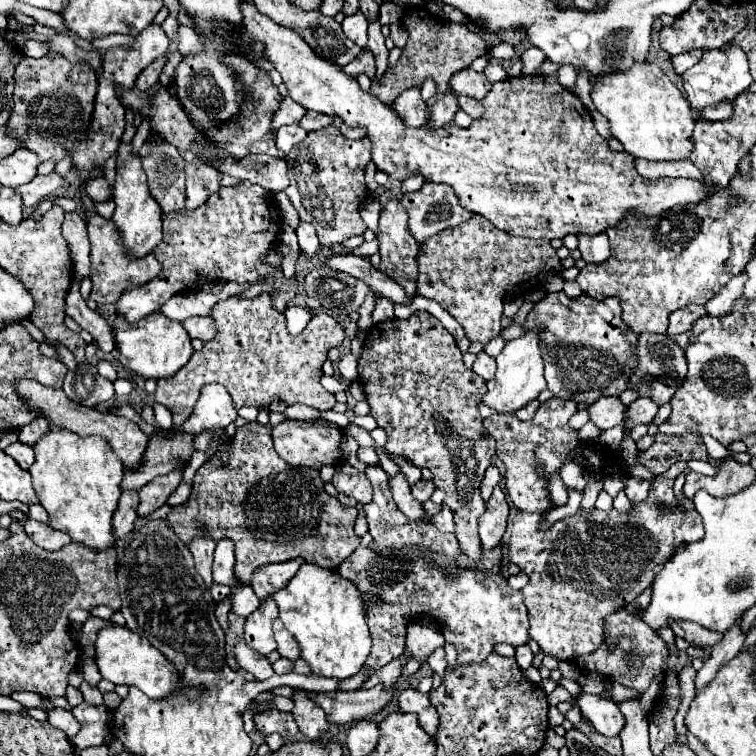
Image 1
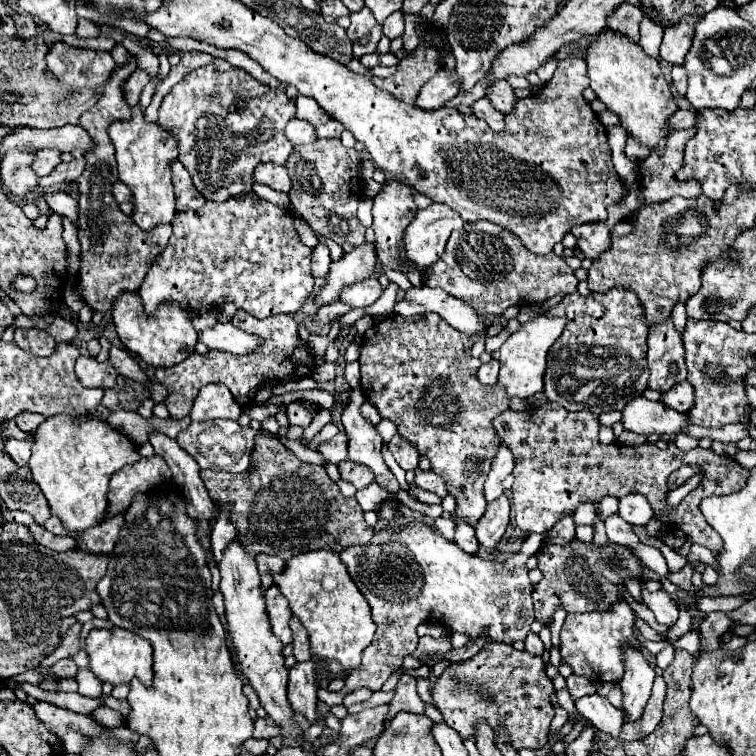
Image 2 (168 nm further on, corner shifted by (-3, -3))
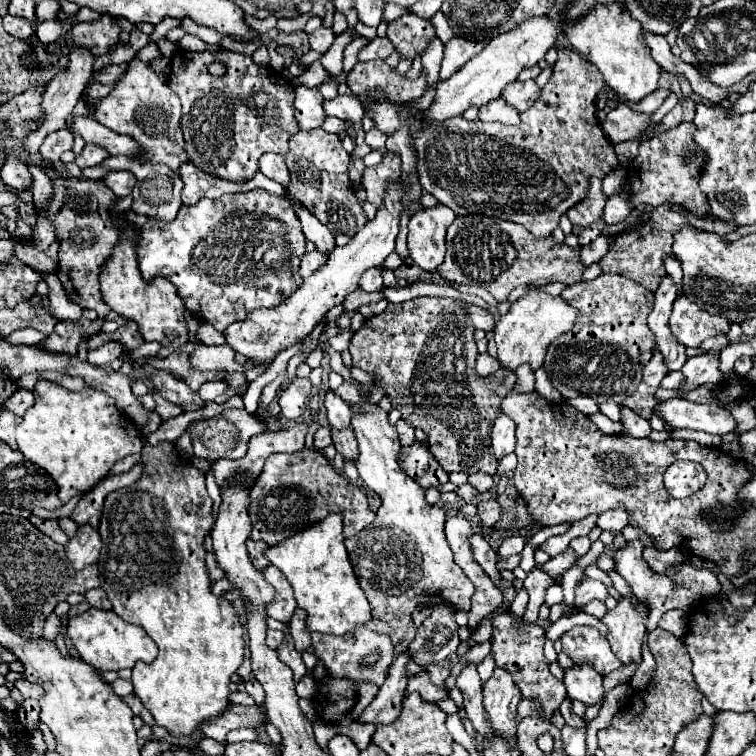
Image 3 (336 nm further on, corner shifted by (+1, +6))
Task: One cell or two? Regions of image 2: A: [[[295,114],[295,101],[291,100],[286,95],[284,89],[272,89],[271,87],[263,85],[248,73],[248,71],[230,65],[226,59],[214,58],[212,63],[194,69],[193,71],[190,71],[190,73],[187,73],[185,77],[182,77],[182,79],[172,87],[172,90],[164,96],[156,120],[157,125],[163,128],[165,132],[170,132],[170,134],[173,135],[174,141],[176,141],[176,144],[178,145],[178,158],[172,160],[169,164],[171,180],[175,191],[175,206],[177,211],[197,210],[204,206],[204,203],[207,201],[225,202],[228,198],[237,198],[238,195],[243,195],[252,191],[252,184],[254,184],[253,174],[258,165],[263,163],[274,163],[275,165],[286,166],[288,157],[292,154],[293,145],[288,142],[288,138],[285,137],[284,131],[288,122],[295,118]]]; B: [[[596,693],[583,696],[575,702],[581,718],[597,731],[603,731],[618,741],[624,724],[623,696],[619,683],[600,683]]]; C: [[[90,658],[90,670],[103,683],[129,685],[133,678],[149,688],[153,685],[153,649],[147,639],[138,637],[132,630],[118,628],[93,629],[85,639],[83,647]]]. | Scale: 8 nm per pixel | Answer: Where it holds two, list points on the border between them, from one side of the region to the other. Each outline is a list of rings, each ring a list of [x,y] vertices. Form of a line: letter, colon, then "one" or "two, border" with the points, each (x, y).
A: two, border (177, 159), (187, 171), (193, 186), (206, 201)
B: two, border (596, 693), (607, 698), (615, 706), (622, 708)
C: one

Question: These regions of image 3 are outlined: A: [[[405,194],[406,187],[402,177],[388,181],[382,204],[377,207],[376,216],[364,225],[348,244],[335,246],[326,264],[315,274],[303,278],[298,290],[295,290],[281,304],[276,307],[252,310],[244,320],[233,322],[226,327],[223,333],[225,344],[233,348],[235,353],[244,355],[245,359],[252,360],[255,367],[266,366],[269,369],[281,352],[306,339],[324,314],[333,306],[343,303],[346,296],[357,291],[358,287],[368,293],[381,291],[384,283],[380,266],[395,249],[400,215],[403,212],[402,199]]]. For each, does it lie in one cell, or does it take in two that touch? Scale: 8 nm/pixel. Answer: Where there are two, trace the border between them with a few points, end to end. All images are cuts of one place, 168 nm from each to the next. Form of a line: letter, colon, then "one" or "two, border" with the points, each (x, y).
A: two, border (379, 267), (370, 267), (359, 278), (359, 286)

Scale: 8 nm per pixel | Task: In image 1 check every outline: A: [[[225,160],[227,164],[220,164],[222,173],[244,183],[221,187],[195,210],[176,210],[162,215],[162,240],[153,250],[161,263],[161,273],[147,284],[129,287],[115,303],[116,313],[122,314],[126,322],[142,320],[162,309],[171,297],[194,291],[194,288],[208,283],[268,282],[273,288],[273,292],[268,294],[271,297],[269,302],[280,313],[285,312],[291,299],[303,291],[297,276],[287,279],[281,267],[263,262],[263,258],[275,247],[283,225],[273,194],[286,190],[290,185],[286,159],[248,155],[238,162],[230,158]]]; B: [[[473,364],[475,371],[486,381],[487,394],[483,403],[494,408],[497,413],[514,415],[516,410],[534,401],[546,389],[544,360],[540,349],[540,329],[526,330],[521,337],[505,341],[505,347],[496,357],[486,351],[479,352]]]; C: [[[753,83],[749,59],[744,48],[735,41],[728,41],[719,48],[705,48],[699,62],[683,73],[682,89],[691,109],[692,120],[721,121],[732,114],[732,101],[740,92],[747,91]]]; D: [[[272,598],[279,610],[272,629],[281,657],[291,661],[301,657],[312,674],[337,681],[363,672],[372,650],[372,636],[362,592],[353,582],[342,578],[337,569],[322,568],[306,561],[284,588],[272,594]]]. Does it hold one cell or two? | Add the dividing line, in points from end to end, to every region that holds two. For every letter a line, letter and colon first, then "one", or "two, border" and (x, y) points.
A: two, border (243, 181), (246, 180), (250, 183), (258, 184), (273, 193)
B: two, border (494, 357), (495, 372), (486, 381)
C: two, border (731, 103), (720, 102), (700, 108), (690, 107)
D: two, border (277, 617), (298, 644), (300, 656)

